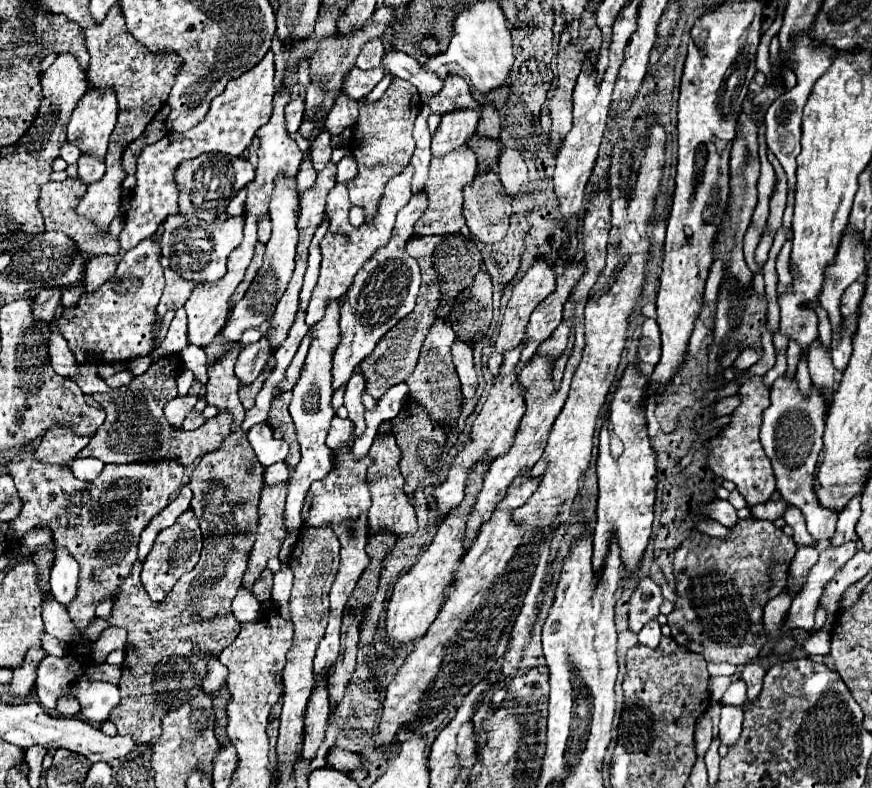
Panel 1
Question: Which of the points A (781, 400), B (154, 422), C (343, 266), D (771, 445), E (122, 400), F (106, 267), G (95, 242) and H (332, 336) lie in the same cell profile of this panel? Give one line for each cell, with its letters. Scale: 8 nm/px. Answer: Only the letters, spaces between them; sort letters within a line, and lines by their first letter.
A D
B E
C
F
G
H

